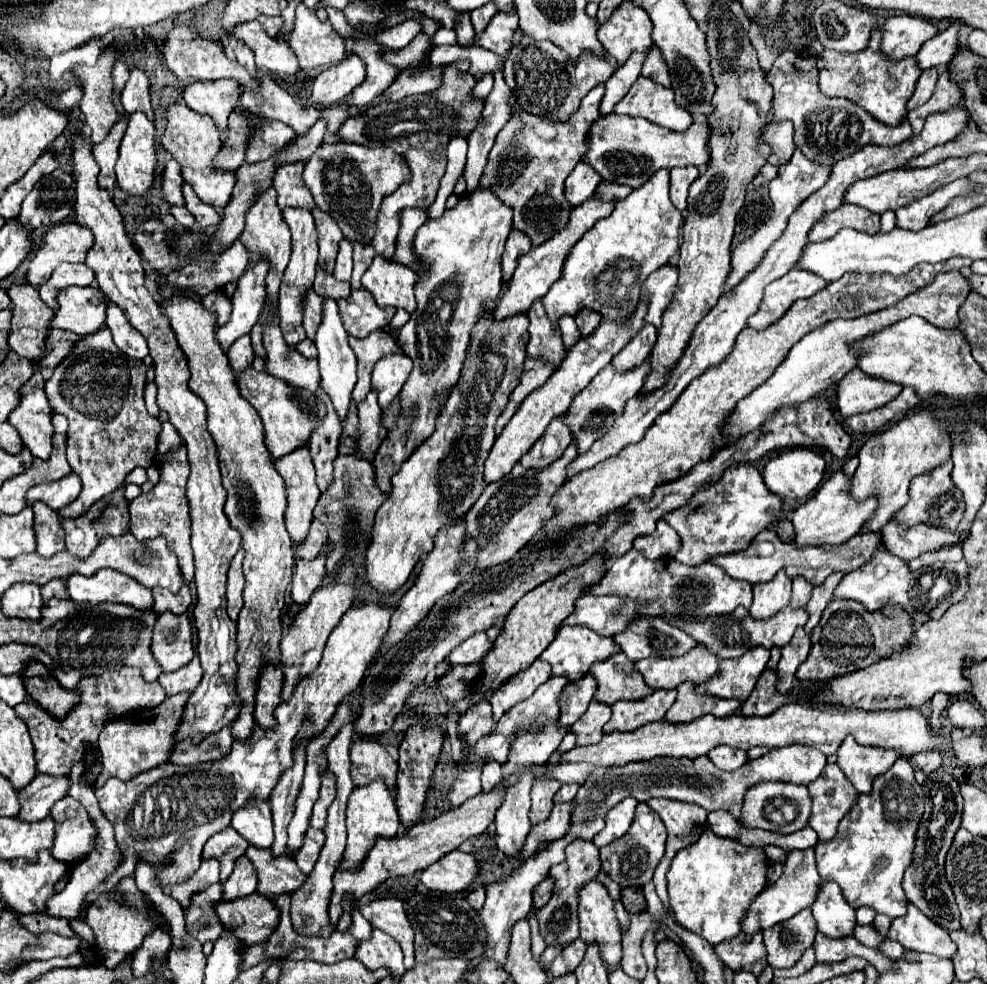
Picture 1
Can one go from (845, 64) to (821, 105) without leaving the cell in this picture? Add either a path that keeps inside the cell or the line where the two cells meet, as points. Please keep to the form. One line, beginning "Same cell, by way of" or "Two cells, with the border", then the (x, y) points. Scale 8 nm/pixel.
Two cells, with the border (814, 56), (817, 60), (819, 72), (818, 86), (820, 90), (829, 97), (851, 100), (855, 105), (861, 106), (867, 113), (872, 114), (876, 120)

